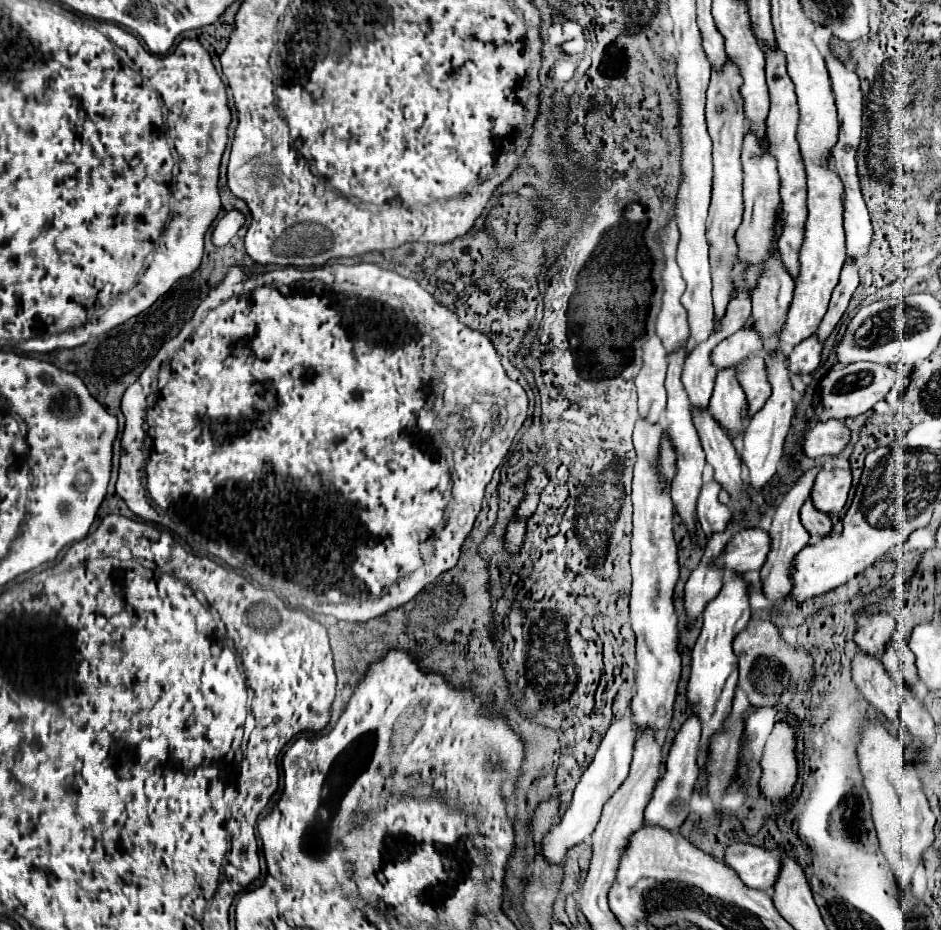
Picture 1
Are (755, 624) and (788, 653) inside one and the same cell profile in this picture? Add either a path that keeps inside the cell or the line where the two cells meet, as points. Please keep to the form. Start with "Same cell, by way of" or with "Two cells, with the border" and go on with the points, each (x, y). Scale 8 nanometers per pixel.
Same cell, by way of (766, 647)

